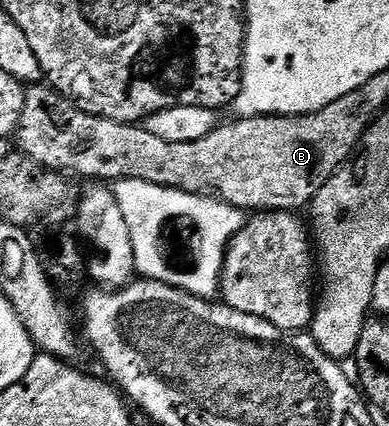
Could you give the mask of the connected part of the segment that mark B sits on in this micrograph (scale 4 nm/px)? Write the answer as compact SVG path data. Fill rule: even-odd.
M33 83L25 90L25 110L21 116L20 128L29 130L20 134L20 148L26 157L40 166L56 167L61 171L89 169L90 175L97 177L93 179L105 183L146 181L168 189L182 189L197 197L212 197L242 211L268 211L285 206L293 211L301 211L310 204L311 198L319 192L325 180L354 156L359 145L357 112L365 105L363 94L361 91L348 93L314 113L300 113L294 117L274 115L232 119L226 125L218 124L205 137L194 141L168 142L140 124L109 121L106 117L87 113L81 107L69 109L69 133L61 129L61 137L57 137L57 133L52 133L50 127L65 125L65 103L69 98L48 84Z

